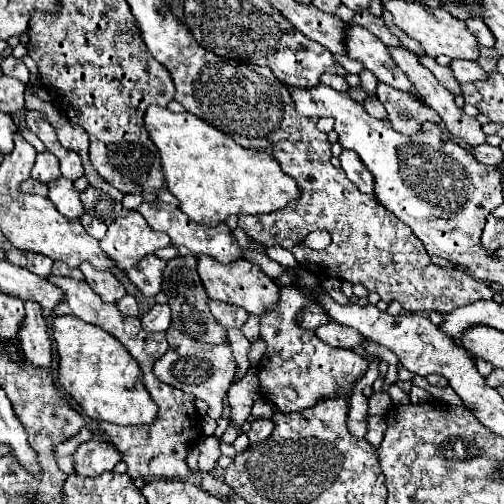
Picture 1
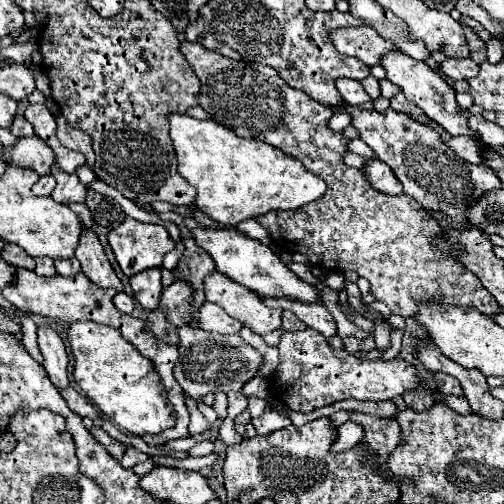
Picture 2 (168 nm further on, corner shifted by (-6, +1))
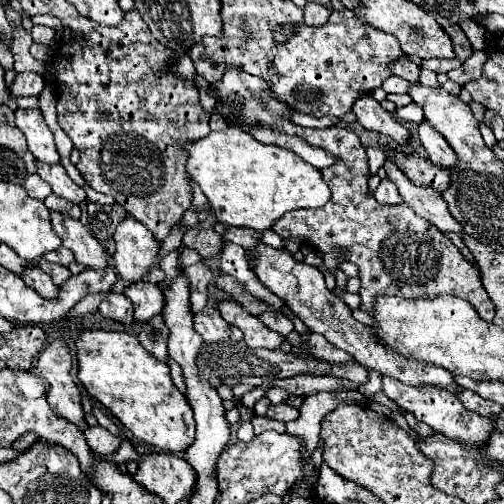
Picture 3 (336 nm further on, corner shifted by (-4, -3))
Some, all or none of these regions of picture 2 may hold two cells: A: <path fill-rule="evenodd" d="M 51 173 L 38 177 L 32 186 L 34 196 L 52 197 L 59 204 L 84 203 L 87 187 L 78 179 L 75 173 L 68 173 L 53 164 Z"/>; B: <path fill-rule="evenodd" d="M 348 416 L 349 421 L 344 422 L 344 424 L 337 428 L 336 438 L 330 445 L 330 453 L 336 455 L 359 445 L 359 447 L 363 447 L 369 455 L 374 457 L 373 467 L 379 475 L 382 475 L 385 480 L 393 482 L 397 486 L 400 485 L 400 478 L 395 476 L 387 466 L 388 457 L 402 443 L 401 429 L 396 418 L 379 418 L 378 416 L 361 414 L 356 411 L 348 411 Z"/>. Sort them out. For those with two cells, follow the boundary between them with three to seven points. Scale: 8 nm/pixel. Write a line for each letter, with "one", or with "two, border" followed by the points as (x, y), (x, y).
A: two, border (51, 172), (55, 179), (55, 185), (50, 193), (51, 196)
B: two, border (349, 421), (357, 423), (363, 430), (359, 444)

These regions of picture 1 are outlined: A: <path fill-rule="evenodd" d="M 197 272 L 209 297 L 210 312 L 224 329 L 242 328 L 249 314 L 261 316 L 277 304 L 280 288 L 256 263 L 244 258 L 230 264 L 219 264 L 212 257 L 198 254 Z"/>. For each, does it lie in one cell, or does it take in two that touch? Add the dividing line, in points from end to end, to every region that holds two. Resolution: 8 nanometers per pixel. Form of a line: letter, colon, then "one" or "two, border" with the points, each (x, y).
A: two, border (209, 299), (237, 304), (248, 314)

